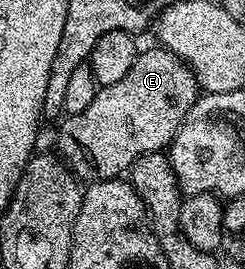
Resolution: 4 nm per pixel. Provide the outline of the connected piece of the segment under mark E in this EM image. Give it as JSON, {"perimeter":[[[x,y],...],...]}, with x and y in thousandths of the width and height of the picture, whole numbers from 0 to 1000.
{"perimeter":[[[649,171],[584,182],[486,305],[396,323],[384,379],[335,424],[265,428],[241,450],[224,561],[331,677],[502,658],[580,572],[682,554],[804,353],[800,279],[727,201]]]}

